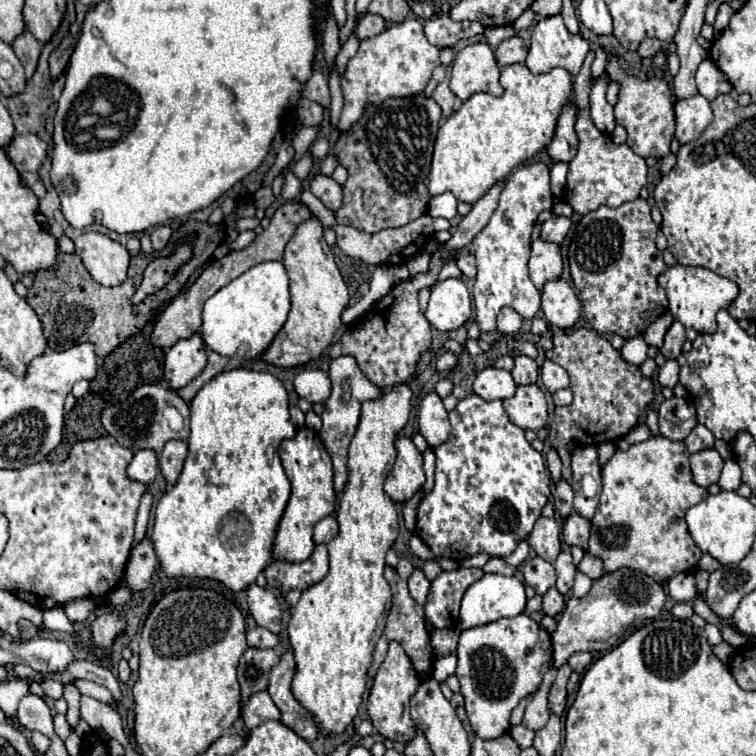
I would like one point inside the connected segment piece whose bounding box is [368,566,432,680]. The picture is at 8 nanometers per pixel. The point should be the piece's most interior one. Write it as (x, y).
(405, 623)

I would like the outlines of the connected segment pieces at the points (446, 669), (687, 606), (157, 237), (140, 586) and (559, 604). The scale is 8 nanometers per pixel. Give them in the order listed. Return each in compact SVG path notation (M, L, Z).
M454 654L442 656L440 660L434 662L434 672L432 672L432 676L434 676L438 682L444 682L450 674L454 674L454 670L456 670L456 658L454 658Z
M690 602L676 604L676 606L672 608L672 616L674 616L674 618L678 618L678 620L686 620L686 618L690 618L692 614L694 614L694 608L692 608L692 604L690 604Z
M158 226L158 228L154 228L154 230L150 232L150 240L152 240L154 250L164 250L166 244L170 242L170 238L172 238L170 226Z
M144 538L138 548L132 552L128 570L126 570L126 582L132 590L146 590L150 586L150 578L156 568L156 554L152 544Z
M550 588L546 594L544 594L544 604L542 604L542 612L548 614L548 616L558 616L564 608L564 596L556 590L556 588Z

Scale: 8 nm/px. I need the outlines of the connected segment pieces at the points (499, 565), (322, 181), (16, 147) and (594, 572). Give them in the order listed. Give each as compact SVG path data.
M490 558L484 564L484 572L494 572L494 574L504 574L504 576L514 576L518 572L516 566L506 564L502 558Z
M316 174L310 180L310 190L332 212L336 212L340 208L340 204L342 204L342 186L332 176Z
M38 134L14 136L12 146L6 152L18 172L38 172L48 154L48 144Z
M584 554L584 558L582 558L582 562L578 564L578 570L580 572L584 572L586 576L590 576L590 578L600 578L602 574L604 574L604 566L602 566L602 558L598 558L598 556L592 556L592 554Z

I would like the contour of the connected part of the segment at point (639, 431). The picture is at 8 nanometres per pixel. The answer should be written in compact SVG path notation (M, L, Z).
M640 424L636 426L628 436L626 436L626 442L628 444L638 444L638 442L644 442L650 438L650 430L646 428L646 424Z

